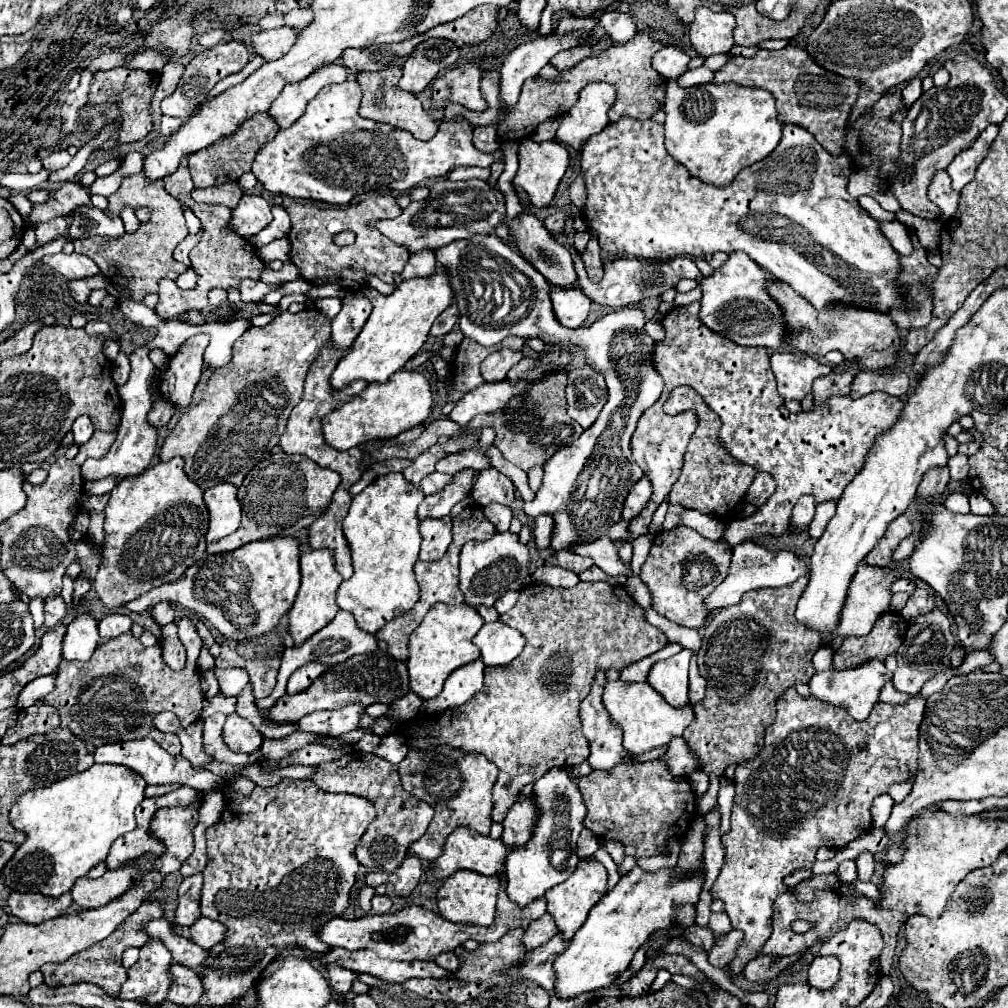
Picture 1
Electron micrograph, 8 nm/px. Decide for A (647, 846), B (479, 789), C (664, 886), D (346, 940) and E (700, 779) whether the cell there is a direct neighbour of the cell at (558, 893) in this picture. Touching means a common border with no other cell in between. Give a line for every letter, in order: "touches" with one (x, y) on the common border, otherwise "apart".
A: apart
B: apart
C: touches (588, 915)
D: touches (546, 904)
E: apart

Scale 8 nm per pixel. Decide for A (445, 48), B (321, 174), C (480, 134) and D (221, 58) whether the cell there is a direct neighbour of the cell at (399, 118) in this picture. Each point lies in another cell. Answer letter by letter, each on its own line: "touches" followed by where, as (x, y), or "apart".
A: touches (400, 87)
B: touches (388, 123)
C: apart
D: apart

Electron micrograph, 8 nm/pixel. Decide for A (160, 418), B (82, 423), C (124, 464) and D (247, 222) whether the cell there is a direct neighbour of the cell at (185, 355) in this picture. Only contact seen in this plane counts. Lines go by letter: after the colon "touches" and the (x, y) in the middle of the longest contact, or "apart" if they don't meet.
A: touches (167, 401)
B: apart
C: touches (159, 380)
D: apart

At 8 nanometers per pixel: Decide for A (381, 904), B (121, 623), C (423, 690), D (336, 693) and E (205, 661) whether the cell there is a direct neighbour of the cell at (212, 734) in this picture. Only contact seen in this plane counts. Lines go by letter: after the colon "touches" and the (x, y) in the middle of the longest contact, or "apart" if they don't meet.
A: apart
B: apart
C: apart
D: apart
E: apart

